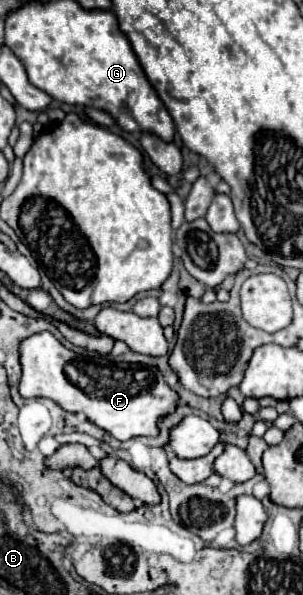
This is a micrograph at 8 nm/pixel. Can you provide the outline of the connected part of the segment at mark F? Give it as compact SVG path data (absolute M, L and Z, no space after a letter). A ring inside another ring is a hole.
M38 332L20 344L20 362L22 362L22 380L20 396L34 398L46 396L60 404L68 412L84 412L90 422L110 432L116 440L130 440L134 436L158 436L158 420L176 410L178 394L166 384L158 366L126 364L126 362L108 362L96 364L90 358L78 356L76 352L62 346L50 332Z

